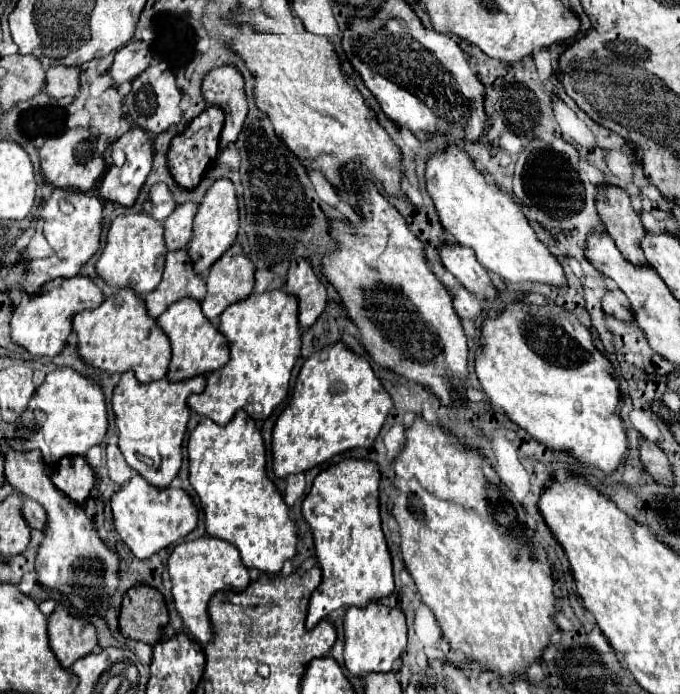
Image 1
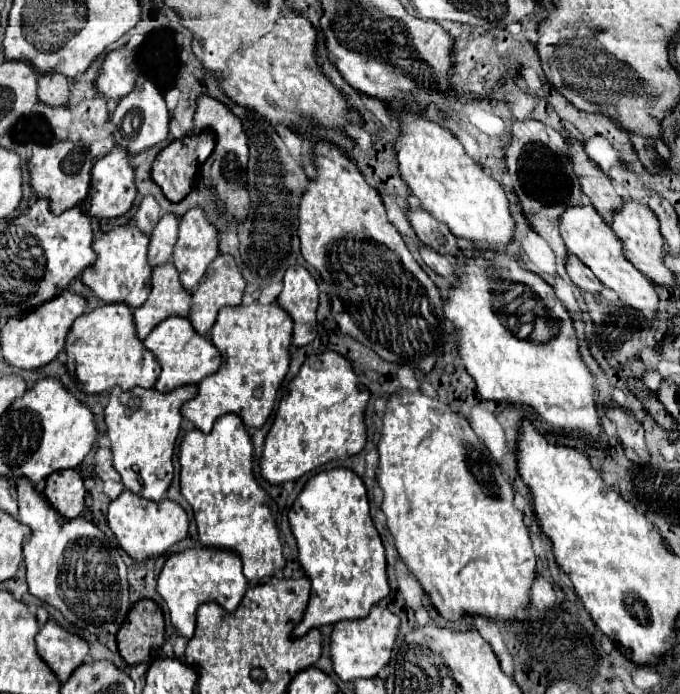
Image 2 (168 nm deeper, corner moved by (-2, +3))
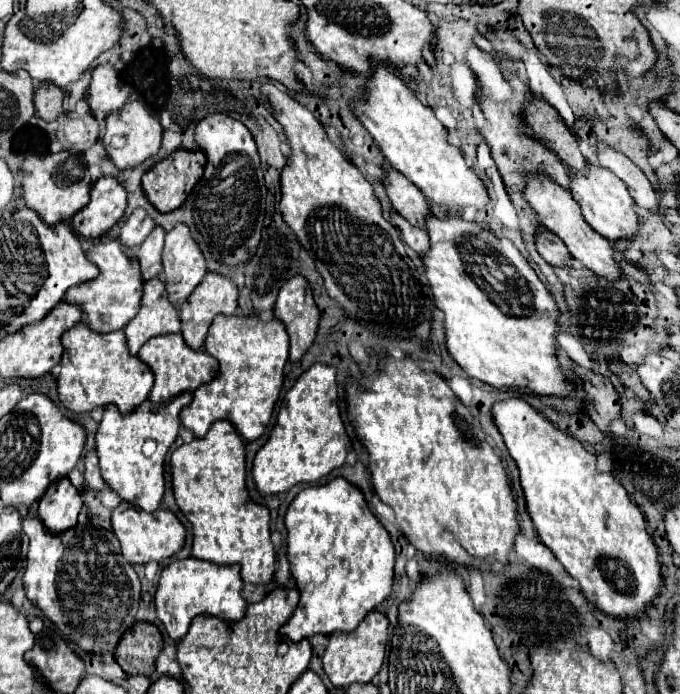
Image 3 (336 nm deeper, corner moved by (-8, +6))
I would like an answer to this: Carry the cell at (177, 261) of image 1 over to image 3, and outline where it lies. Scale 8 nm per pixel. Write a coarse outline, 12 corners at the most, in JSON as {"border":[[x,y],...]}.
{"border":[[144,282],[140,312],[124,328],[134,356],[146,340],[180,332],[164,282]]}

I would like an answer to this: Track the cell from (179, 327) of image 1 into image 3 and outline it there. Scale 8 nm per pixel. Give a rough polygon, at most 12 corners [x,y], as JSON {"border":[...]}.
{"border":[[180,334],[154,336],[138,358],[154,374],[148,400],[194,392],[218,360]]}

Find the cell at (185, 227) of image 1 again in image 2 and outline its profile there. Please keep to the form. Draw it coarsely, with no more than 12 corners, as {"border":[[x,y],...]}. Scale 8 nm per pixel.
{"border":[[164,213],[150,235],[150,265],[172,259],[180,215]]}

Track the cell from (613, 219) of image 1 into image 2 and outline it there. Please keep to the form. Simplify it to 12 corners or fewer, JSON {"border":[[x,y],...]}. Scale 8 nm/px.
{"border":[[568,141],[582,191],[610,223],[622,197],[590,161],[580,141]]}

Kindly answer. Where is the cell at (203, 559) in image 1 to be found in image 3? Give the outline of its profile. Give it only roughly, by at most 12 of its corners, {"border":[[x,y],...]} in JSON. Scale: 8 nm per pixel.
{"border":[[196,558],[162,570],[154,604],[168,636],[196,616],[236,622],[238,566]]}

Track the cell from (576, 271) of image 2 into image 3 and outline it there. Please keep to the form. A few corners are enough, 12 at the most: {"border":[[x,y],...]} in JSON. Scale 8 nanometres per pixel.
{"border":[[536,232],[538,254],[552,266],[572,258],[556,234]]}

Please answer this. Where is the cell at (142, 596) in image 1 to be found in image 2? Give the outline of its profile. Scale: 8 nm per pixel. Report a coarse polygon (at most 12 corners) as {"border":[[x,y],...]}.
{"border":[[136,601],[116,633],[128,665],[152,663],[164,643],[164,615]]}

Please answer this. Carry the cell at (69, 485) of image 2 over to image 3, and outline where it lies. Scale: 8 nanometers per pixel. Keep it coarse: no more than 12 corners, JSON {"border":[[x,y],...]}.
{"border":[[68,478],[52,484],[38,504],[48,532],[76,526],[80,492]]}

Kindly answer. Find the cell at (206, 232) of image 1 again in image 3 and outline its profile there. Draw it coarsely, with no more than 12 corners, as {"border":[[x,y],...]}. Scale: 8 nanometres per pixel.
{"border":[[190,230],[166,234],[162,282],[180,306],[204,276]]}

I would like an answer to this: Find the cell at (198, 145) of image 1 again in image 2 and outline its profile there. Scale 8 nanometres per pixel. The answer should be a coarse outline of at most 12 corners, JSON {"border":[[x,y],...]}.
{"border":[[210,129],[174,139],[152,165],[170,201],[194,189],[212,155]]}

